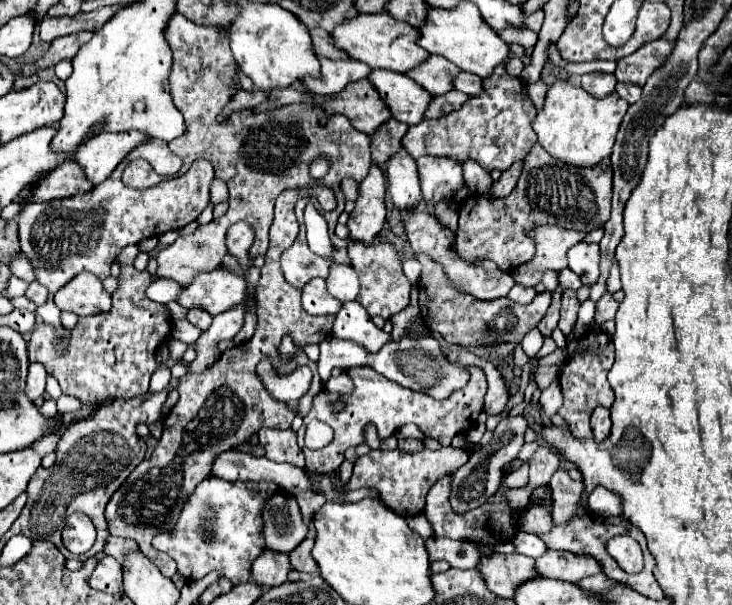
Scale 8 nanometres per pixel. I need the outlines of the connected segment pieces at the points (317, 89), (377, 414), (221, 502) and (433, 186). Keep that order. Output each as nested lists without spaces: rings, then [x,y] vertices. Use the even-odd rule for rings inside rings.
[[[320,59],[322,65],[322,77],[320,79],[312,79],[312,77],[304,77],[302,83],[306,87],[306,91],[314,93],[314,95],[336,95],[340,93],[346,85],[364,79],[372,73],[372,69],[368,65],[362,65],[360,61],[330,61],[330,59]]]
[[[468,365],[466,371],[470,373],[470,379],[468,379],[466,387],[462,387],[454,395],[446,397],[446,401],[436,401],[436,399],[428,397],[428,393],[412,391],[408,387],[402,387],[400,383],[394,383],[394,381],[374,373],[374,369],[370,369],[370,367],[354,367],[354,369],[350,369],[350,377],[354,381],[354,393],[338,397],[338,395],[332,395],[332,393],[324,391],[314,399],[312,411],[304,417],[304,425],[308,425],[312,419],[320,419],[320,421],[328,423],[334,429],[332,443],[326,445],[324,449],[316,449],[316,451],[308,449],[304,445],[306,427],[302,427],[298,431],[298,445],[306,455],[306,469],[312,471],[312,473],[318,473],[318,475],[330,475],[330,473],[338,471],[338,467],[344,461],[344,451],[348,447],[356,447],[356,445],[360,445],[364,441],[362,429],[364,429],[366,423],[374,423],[378,427],[380,439],[386,439],[386,437],[394,435],[406,423],[414,423],[414,425],[420,427],[420,431],[424,435],[438,439],[442,445],[450,445],[454,435],[470,431],[474,427],[478,415],[484,409],[486,375],[476,365]],[[336,403],[342,403],[340,411],[334,409]]]
[[[206,477],[186,501],[170,535],[156,535],[152,545],[158,551],[170,555],[178,563],[178,571],[184,577],[188,573],[190,579],[202,579],[206,573],[218,569],[220,577],[228,577],[232,585],[246,583],[250,579],[250,565],[264,551],[264,539],[260,535],[260,509],[264,501],[276,491],[278,487],[274,483]]]
[[[420,157],[416,159],[418,173],[422,181],[422,193],[424,199],[430,203],[448,201],[462,189],[464,177],[462,177],[462,161],[454,161],[452,157]]]

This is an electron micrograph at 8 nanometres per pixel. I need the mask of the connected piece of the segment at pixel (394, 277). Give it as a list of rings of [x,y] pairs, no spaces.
[[[348,241],[348,255],[352,259],[354,271],[360,277],[360,295],[356,297],[356,301],[360,301],[366,307],[370,317],[382,315],[384,319],[388,319],[390,315],[402,311],[408,305],[410,283],[402,273],[402,261],[392,243],[362,245],[360,241]]]

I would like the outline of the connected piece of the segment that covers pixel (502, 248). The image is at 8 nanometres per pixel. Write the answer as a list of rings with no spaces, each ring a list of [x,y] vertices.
[[[534,145],[524,159],[524,169],[516,189],[508,197],[470,195],[458,207],[458,255],[466,261],[494,261],[502,271],[514,271],[536,253],[530,229],[558,225],[590,233],[602,227],[610,217],[612,169],[610,159],[592,169],[574,167],[548,155],[542,145]]]

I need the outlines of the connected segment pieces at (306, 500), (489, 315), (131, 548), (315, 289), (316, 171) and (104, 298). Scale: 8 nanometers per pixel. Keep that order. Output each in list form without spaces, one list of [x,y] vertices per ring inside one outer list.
[[[306,493],[296,495],[296,501],[298,501],[300,509],[302,509],[302,517],[306,519],[306,523],[312,521],[314,513],[326,503],[326,499],[322,495],[306,495]]]
[[[420,255],[420,263],[422,263],[422,275],[420,275],[418,287],[420,287],[422,319],[430,331],[440,333],[448,343],[458,343],[458,345],[464,343],[464,347],[520,343],[522,337],[530,329],[534,329],[538,321],[546,315],[546,309],[552,299],[552,293],[544,291],[544,293],[538,293],[534,301],[528,305],[514,303],[508,297],[502,297],[498,301],[478,301],[476,297],[458,293],[458,289],[450,285],[450,279],[442,271],[442,267],[434,263],[430,257]]]
[[[111,536],[106,542],[104,552],[107,556],[114,557],[120,563],[123,562],[127,553],[138,553],[138,545],[134,545],[134,541],[121,537]]]
[[[312,279],[302,289],[302,307],[312,315],[334,315],[340,311],[342,303],[326,291],[324,279]]]
[[[318,158],[310,165],[309,170],[311,176],[315,180],[319,180],[325,176],[330,169],[330,164],[324,158]]]
[[[78,273],[78,277],[70,281],[70,285],[58,289],[58,293],[54,295],[54,303],[64,311],[86,317],[92,313],[108,311],[112,299],[110,293],[104,291],[98,277],[94,277],[92,273]]]

